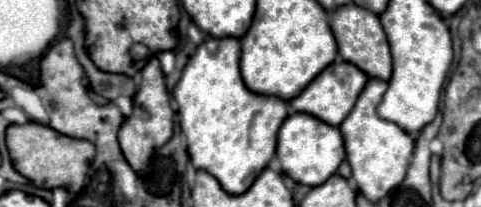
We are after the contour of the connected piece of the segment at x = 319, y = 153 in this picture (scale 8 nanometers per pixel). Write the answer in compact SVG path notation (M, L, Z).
M296 112L284 120L278 132L276 154L280 158L284 174L294 182L306 186L318 186L324 180L328 180L328 176L332 176L338 170L340 162L346 158L342 132L336 126L330 126L320 118L304 112Z

